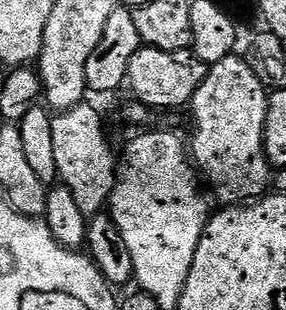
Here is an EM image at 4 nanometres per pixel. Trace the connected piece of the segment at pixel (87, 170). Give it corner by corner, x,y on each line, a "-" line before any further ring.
83,101
79,106
72,107
71,110
58,112
52,118
51,125
51,147
55,158
53,162
54,172
57,177
60,177
58,180
62,183
62,186
68,188
75,201
78,202
79,211
83,213
87,221
102,214
102,211
106,208
117,165
116,154
113,155
113,149
103,129
103,119
100,113
88,103

